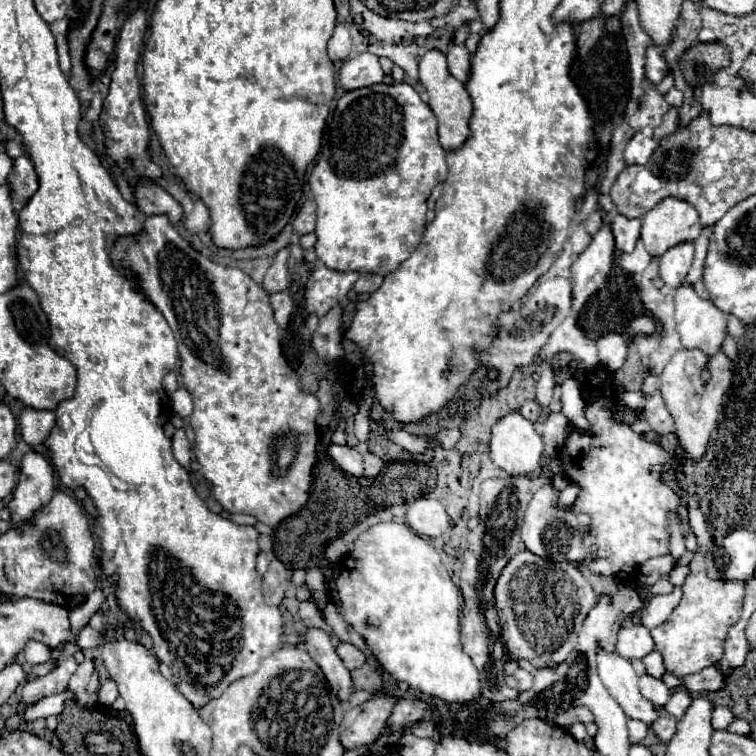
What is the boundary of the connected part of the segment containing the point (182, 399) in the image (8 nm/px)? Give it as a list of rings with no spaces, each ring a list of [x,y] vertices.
[[[180,387],[180,389],[172,395],[172,407],[174,407],[174,411],[176,411],[182,419],[190,417],[190,413],[192,413],[192,399],[190,399],[190,395],[188,395],[188,391],[186,391],[184,387]]]

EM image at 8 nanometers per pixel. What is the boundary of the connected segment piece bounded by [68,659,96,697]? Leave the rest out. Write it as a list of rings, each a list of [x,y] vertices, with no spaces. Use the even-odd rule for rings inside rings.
[[[86,659],[84,663],[80,663],[78,669],[76,669],[76,673],[70,677],[68,689],[74,691],[78,697],[82,697],[86,693],[86,685],[88,685],[88,681],[90,681],[90,677],[92,677],[94,671],[96,671],[96,665],[94,665],[92,659]]]

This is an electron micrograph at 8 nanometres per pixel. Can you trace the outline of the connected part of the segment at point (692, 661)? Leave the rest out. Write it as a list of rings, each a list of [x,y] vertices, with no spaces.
[[[688,501],[688,517],[692,531],[698,537],[698,551],[694,553],[694,559],[690,563],[692,571],[682,585],[684,597],[676,611],[672,611],[672,615],[662,625],[652,629],[654,651],[658,651],[664,657],[666,671],[680,679],[688,673],[698,673],[704,667],[716,665],[722,659],[726,633],[740,619],[744,599],[744,587],[740,587],[740,583],[716,583],[714,579],[708,579],[704,571],[706,555],[714,547],[714,541],[708,533],[698,501]]]

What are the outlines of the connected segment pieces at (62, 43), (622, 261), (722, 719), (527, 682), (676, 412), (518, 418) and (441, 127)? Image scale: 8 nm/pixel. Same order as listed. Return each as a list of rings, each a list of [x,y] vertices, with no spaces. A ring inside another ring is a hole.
[[[57,35],[55,36],[55,39],[60,68],[65,74],[69,75],[71,70],[71,60],[67,39],[64,35]]]
[[[641,239],[638,240],[637,244],[638,253],[634,253],[634,255],[622,253],[622,255],[618,257],[618,265],[620,265],[624,271],[628,271],[628,273],[642,273],[642,271],[650,265],[650,261],[652,261],[652,255],[646,251],[646,247],[644,247]]]
[[[714,707],[712,713],[712,727],[714,729],[726,729],[734,721],[734,715],[728,707]]]
[[[516,669],[516,671],[514,671],[514,677],[516,677],[516,681],[518,681],[518,689],[520,689],[520,691],[528,691],[528,689],[532,687],[532,673],[528,673],[528,671],[524,671],[524,669]]]
[[[682,349],[670,359],[664,373],[660,375],[660,381],[660,391],[670,415],[674,417],[680,445],[688,457],[700,461],[704,457],[706,443],[710,441],[710,433],[717,428],[718,417],[725,403],[724,398],[732,383],[732,361],[724,353],[706,355],[700,349]],[[704,369],[708,369],[710,373],[708,383],[702,381]]]
[[[518,411],[508,413],[492,427],[490,459],[508,475],[532,475],[540,467],[542,453],[540,435]]]
[[[428,51],[422,59],[420,59],[420,83],[424,85],[426,93],[430,95],[430,109],[434,111],[436,119],[438,119],[438,135],[440,135],[440,145],[450,151],[460,147],[466,139],[468,139],[468,119],[472,113],[472,101],[468,97],[468,91],[464,87],[464,83],[460,83],[458,79],[454,79],[446,67],[446,55],[442,51]]]

